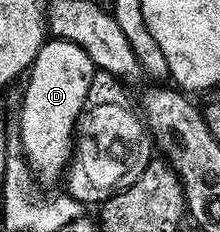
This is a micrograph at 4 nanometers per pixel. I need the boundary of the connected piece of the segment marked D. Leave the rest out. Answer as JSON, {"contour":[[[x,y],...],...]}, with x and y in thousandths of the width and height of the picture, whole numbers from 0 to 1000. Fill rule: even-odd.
{"contour":[[[268,172],[205,177],[200,203],[173,224],[173,241],[145,263],[123,306],[127,392],[109,405],[109,478],[91,491],[91,560],[118,582],[91,603],[118,694],[155,737],[159,763],[186,789],[255,784],[277,776],[300,720],[318,698],[318,651],[336,629],[336,565],[350,556],[350,522],[391,470],[395,397],[409,388],[414,336],[445,306],[409,259],[409,241],[355,190],[277,181]]]}

